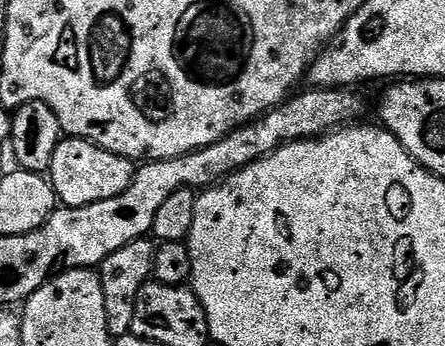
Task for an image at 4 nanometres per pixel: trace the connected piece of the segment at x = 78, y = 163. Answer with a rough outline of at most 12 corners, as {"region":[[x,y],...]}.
{"region":[[66,136],[48,177],[69,208],[120,196],[135,163]]}

